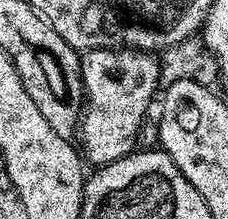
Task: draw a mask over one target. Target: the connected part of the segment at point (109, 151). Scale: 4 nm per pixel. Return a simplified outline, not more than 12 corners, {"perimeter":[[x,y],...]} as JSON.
{"perimeter":[[132,48],[86,50],[84,161],[134,153],[159,90],[160,61]]}

